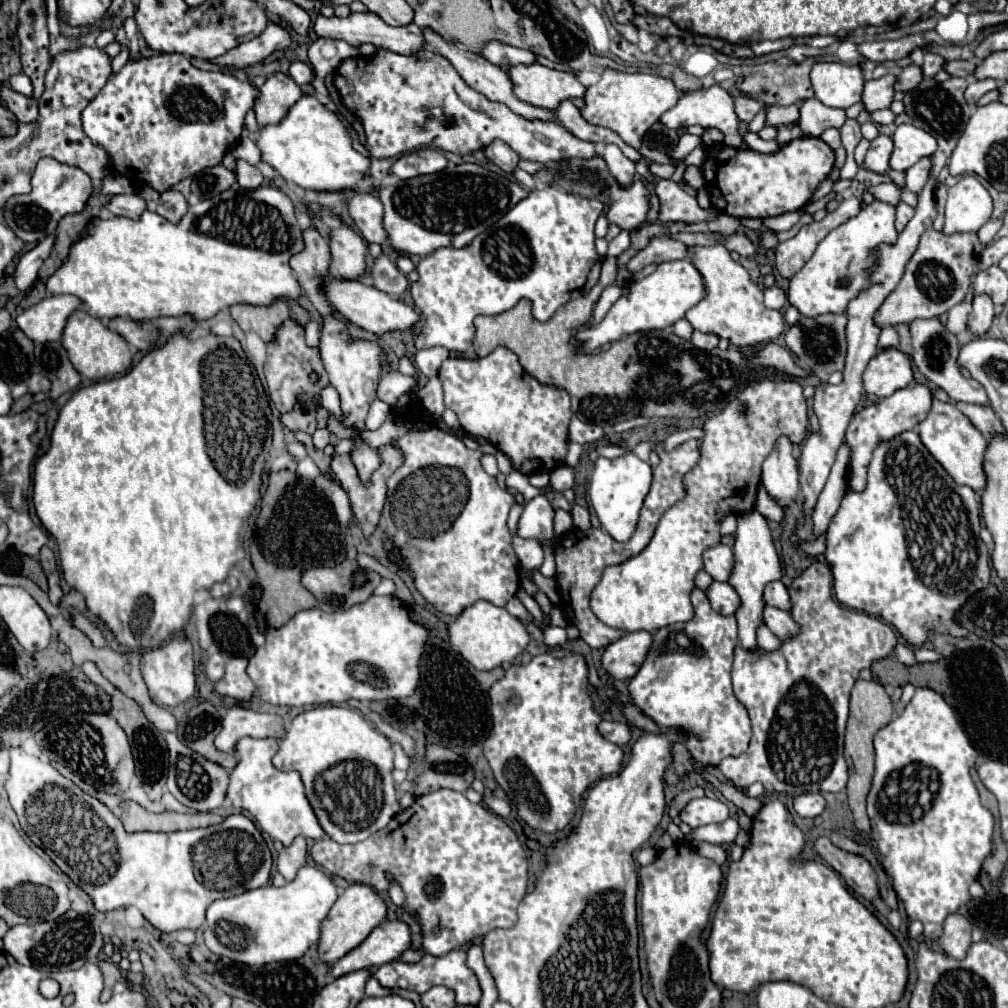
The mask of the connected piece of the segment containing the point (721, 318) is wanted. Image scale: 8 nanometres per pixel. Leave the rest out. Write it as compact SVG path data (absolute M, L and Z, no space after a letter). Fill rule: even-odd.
M723 246L691 248L689 258L705 278L707 288L707 298L695 304L685 316L695 330L713 332L719 338L729 340L729 344L737 348L773 342L783 332L785 320L781 312L765 308L763 290L751 282L749 272L739 262L735 262Z

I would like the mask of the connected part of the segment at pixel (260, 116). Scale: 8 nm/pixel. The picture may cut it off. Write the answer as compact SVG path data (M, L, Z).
M281 72L269 76L259 90L261 96L255 104L255 116L261 128L269 124L279 124L289 112L289 108L301 98L301 90L295 80Z

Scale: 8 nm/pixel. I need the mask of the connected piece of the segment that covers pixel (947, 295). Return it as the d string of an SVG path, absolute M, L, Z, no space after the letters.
M933 228L927 230L921 236L917 252L909 260L901 282L875 312L873 316L875 326L885 328L897 324L911 324L913 320L919 318L937 318L943 312L951 310L955 304L959 304L965 298L965 292L977 268L975 250L981 250L975 232L961 232L947 236Z

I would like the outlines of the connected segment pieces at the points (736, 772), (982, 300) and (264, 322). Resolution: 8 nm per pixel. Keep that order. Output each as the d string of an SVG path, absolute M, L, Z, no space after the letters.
M809 566L799 578L793 580L789 588L793 598L791 616L801 624L797 638L781 644L781 648L775 652L759 650L751 654L737 646L733 662L733 692L735 698L747 708L753 738L749 742L749 748L741 756L725 758L719 764L719 770L739 788L761 782L767 792L785 792L799 796L805 792L841 792L847 784L843 734L849 716L849 692L863 668L871 668L873 662L893 656L897 634L879 618L845 606L839 608L831 594L831 582L833 576L827 566Z
M979 294L973 298L973 310L969 314L969 330L975 334L975 336L983 336L989 328L991 328L991 322L993 322L993 302L989 296L985 294Z
M279 300L277 304L271 304L265 308L261 308L261 306L233 306L231 316L241 326L243 332L255 332L261 336L263 342L273 342L277 328L291 318L301 328L305 328L309 322L307 310L303 310L299 306L299 302L291 302L291 300Z

